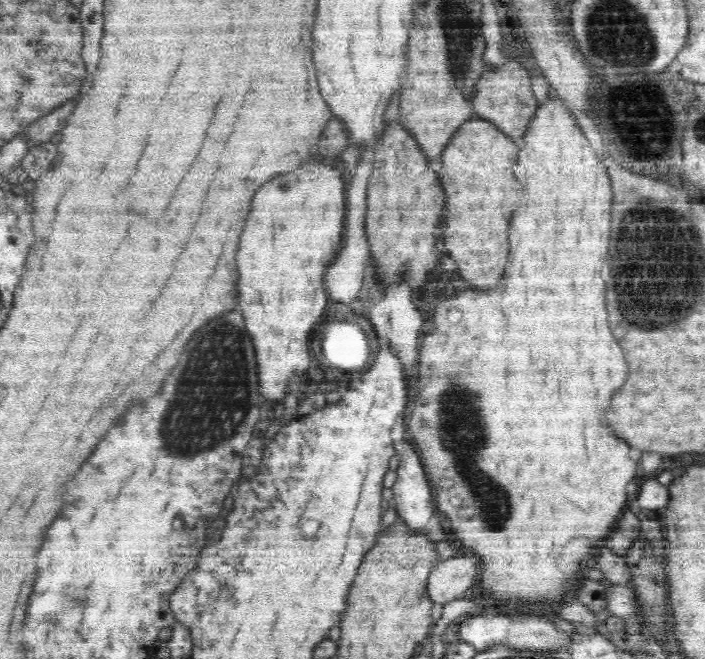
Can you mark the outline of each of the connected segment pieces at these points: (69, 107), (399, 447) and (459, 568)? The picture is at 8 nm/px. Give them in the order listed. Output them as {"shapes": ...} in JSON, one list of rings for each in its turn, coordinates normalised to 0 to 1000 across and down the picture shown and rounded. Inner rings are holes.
{"shapes":[[[[99,150],[92,155],[92,159],[82,161],[81,165],[43,188],[34,199],[34,208],[43,214],[43,222],[65,215],[79,200],[85,200],[96,188],[96,179],[106,167],[105,161],[109,162],[109,152],[105,155]]],[[[569,668],[559,672],[559,683],[567,704],[560,713],[563,724],[553,741],[552,757],[562,763],[563,783],[573,795],[586,806],[599,806],[616,781],[613,747],[587,680]]],[[[650,841],[644,847],[624,850],[607,874],[604,897],[616,917],[657,909],[677,871],[678,857],[667,842]]]]}

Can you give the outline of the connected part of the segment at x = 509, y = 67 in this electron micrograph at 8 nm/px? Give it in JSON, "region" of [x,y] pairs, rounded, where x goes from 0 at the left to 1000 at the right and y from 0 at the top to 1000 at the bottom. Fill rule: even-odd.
{"region":[[[715,91],[712,100],[701,103],[698,109],[687,112],[678,121],[678,140],[672,146],[672,167],[678,176],[695,182],[704,188],[718,206],[723,209],[740,209],[746,200],[746,191],[752,179],[757,176],[763,155],[757,149],[757,138],[752,132],[753,114],[735,91]]]}

